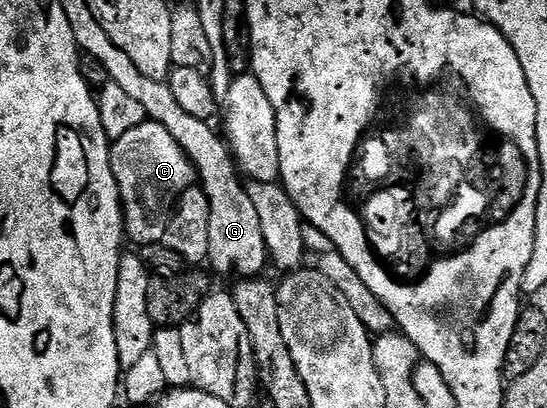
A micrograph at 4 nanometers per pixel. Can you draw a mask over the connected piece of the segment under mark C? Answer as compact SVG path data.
M147 120L112 142L110 168L123 202L123 230L126 238L141 246L162 244L167 220L179 198L196 182L195 166L177 141L159 122Z

